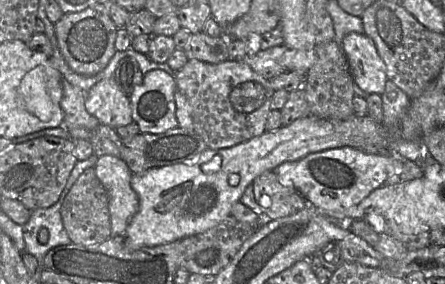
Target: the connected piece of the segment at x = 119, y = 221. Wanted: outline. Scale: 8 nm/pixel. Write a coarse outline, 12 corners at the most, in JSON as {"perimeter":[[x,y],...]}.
{"perimeter":[[103,155],[94,170],[109,196],[111,236],[139,210],[132,172]]}

